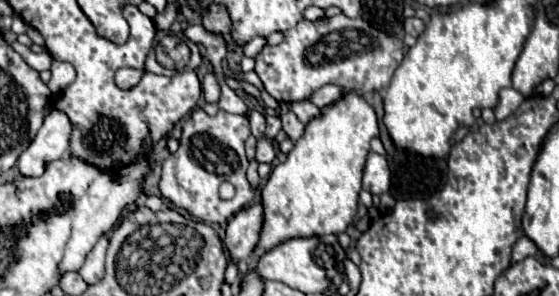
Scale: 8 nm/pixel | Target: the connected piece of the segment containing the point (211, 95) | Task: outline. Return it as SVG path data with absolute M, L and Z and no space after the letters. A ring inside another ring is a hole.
M208 73L204 77L202 93L204 93L206 103L218 103L218 99L220 99L220 85L218 85L218 81L216 81L216 77L212 73Z

